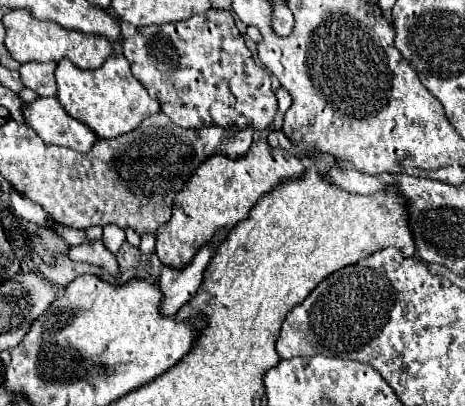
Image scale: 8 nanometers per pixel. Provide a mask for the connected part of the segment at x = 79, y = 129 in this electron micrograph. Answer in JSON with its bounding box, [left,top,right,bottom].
[24,98,100,154]

